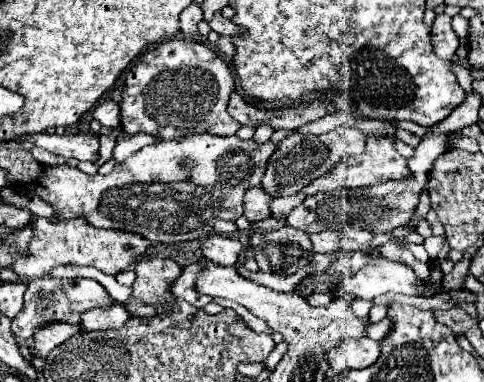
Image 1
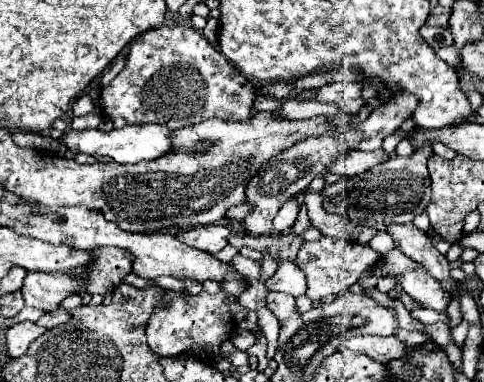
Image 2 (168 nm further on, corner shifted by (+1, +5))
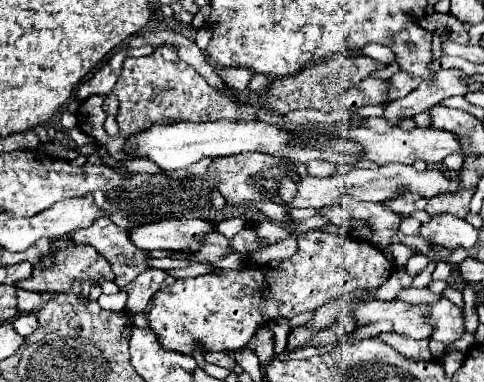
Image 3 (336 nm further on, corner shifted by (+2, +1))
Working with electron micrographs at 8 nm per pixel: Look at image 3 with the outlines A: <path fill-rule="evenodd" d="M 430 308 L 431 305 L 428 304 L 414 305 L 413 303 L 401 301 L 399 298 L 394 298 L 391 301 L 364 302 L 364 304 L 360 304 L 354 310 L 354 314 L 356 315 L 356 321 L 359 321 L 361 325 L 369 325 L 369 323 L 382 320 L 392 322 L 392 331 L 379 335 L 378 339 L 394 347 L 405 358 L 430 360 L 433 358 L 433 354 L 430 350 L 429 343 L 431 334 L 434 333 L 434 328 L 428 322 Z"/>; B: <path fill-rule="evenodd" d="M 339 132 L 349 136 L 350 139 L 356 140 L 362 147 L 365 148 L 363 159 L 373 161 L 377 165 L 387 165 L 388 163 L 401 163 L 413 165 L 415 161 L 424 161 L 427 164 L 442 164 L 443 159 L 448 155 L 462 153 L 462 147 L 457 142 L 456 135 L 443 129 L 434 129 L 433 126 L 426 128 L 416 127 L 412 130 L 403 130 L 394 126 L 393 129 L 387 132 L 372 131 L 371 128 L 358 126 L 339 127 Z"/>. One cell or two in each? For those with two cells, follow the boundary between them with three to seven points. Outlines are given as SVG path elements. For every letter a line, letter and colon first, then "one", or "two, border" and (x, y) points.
A: two, border (392, 330), (416, 339), (426, 337), (430, 339)
B: one

